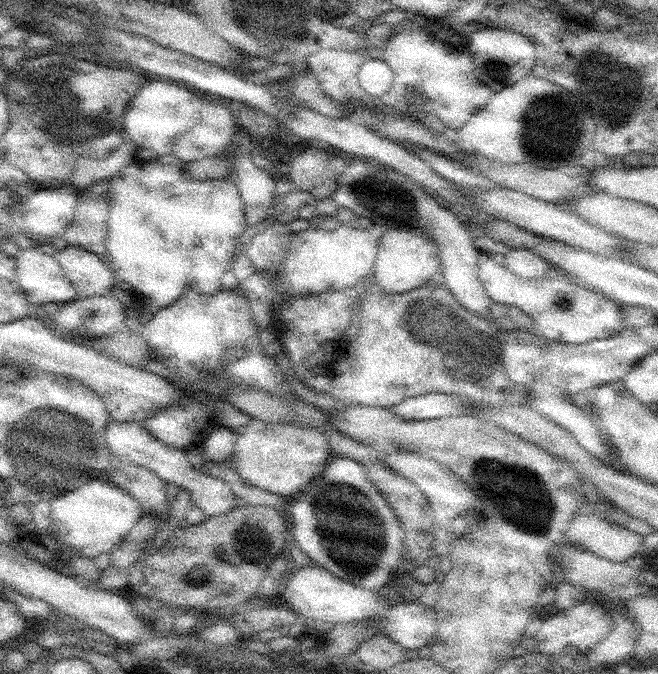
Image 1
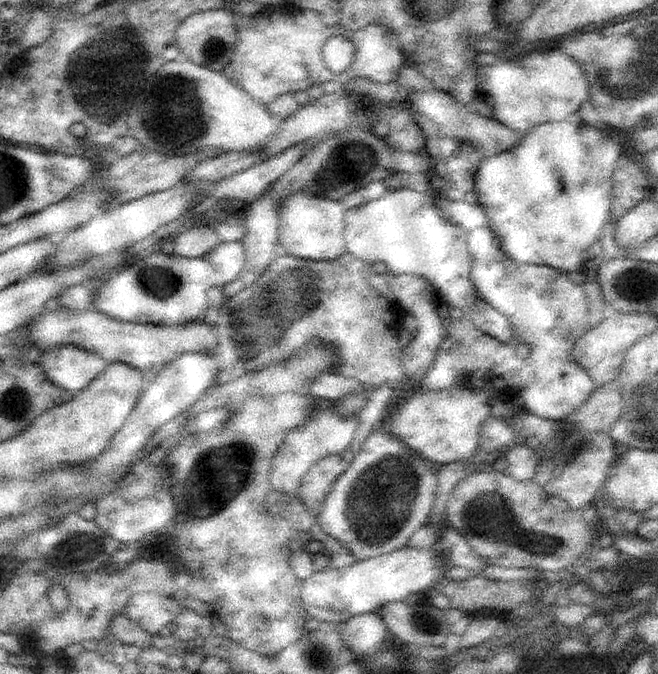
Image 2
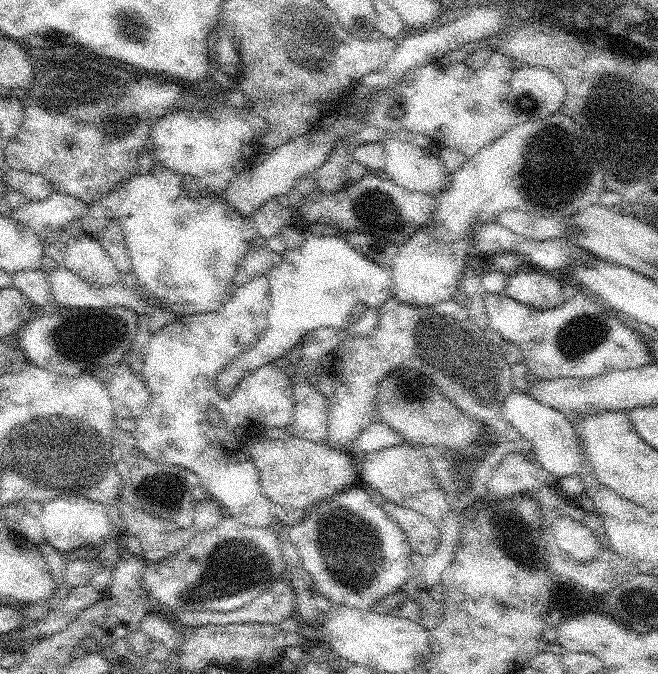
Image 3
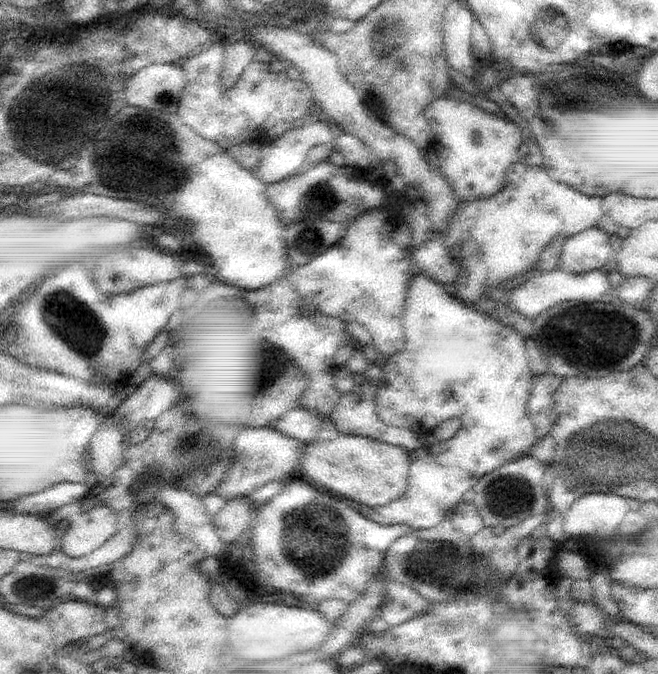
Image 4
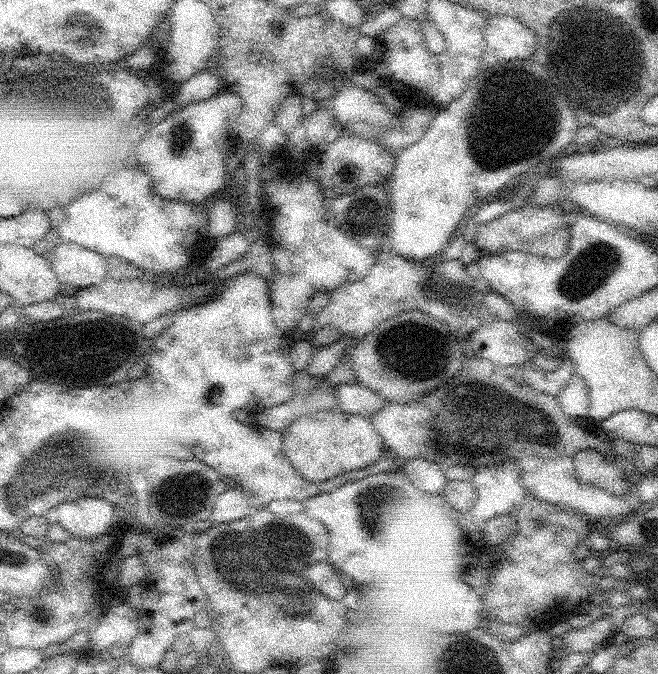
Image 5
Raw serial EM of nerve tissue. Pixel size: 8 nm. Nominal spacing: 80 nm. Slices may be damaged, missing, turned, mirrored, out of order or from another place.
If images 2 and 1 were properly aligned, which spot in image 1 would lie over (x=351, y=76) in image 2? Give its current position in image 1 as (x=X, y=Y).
(x=364, y=102)

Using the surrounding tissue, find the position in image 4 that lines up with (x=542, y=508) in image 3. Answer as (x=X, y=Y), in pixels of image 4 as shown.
(x=119, y=502)

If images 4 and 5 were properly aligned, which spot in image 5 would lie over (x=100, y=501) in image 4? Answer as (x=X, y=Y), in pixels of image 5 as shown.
(x=588, y=440)

